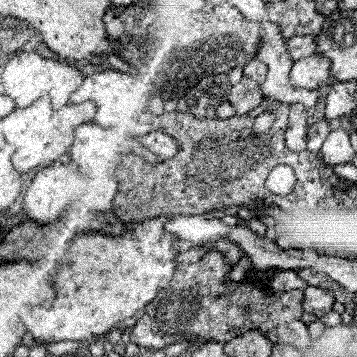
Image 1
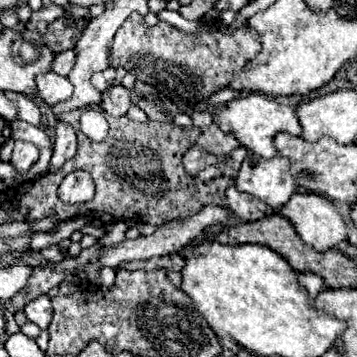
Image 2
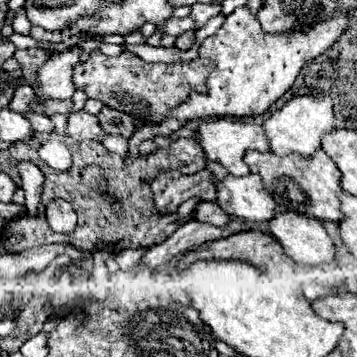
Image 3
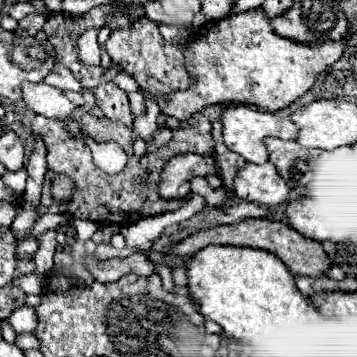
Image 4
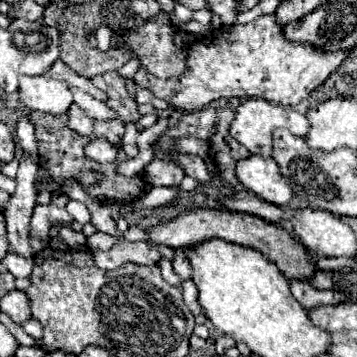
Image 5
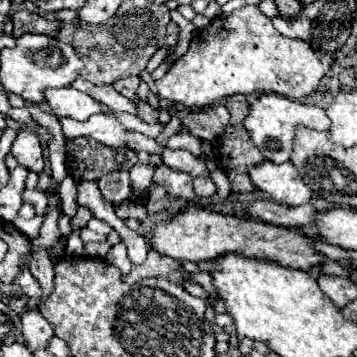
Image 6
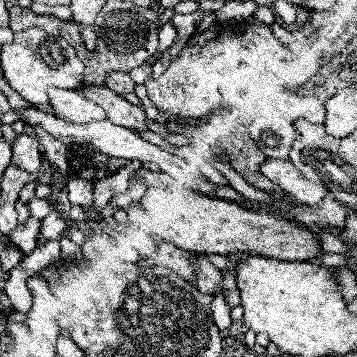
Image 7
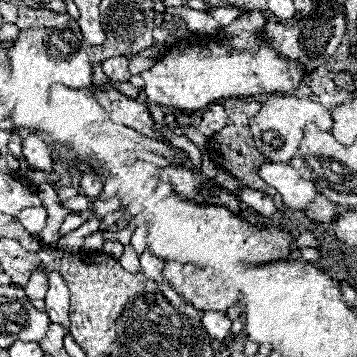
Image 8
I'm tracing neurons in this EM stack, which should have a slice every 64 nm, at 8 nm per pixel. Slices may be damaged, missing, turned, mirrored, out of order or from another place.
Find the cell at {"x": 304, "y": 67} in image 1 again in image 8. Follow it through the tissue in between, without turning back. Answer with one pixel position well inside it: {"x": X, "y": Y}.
{"x": 77, "y": 109}

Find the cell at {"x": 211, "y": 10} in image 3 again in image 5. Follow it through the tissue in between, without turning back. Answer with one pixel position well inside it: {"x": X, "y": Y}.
{"x": 227, "y": 8}

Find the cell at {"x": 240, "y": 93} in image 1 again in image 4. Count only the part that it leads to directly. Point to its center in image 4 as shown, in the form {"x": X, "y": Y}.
{"x": 114, "y": 102}

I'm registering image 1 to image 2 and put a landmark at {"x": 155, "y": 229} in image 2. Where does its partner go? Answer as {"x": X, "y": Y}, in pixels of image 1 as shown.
{"x": 202, "y": 214}

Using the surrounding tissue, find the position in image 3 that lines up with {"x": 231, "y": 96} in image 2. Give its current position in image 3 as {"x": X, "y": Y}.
{"x": 194, "y": 119}

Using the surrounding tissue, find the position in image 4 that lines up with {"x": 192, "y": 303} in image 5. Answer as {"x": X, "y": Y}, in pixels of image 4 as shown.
{"x": 201, "y": 312}

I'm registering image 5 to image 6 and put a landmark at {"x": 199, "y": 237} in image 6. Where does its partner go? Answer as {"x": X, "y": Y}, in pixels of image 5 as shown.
{"x": 190, "y": 227}

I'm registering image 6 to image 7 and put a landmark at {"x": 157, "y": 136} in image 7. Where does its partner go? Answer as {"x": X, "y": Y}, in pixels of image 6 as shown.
{"x": 160, "y": 127}

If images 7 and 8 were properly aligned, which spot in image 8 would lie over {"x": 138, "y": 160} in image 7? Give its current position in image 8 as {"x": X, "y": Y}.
{"x": 139, "y": 157}

